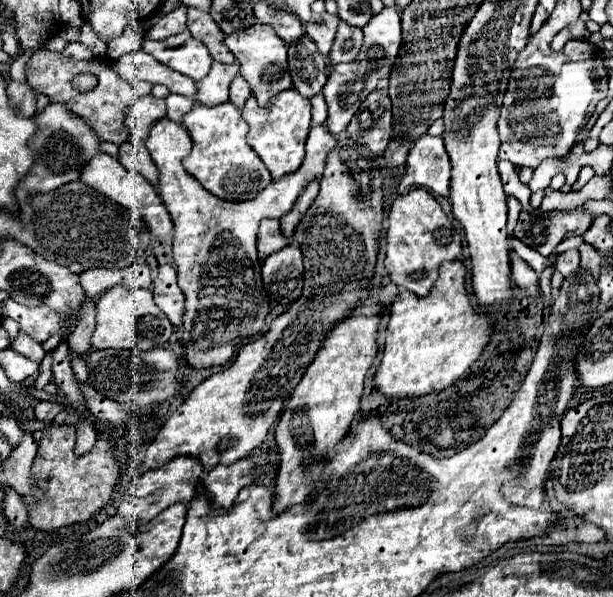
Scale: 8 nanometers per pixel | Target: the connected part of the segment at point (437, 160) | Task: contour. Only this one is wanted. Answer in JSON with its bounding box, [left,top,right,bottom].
[401,135,451,195]

